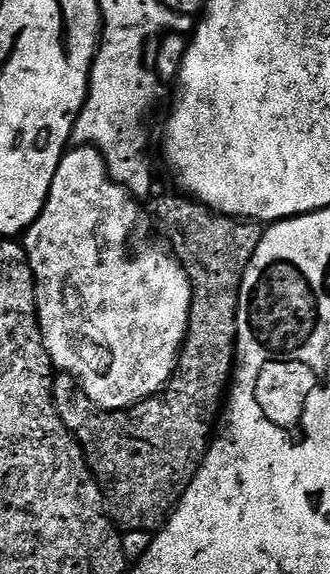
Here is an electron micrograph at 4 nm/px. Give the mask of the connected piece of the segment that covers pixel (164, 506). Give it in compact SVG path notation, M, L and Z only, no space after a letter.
M177 195L178 197L158 197L155 196L149 202L150 209L154 213L158 213L158 229L167 237L169 248L175 257L181 261L182 266L186 269L186 274L190 277L190 284L194 287L194 302L190 308L190 330L186 332L186 341L182 344L182 354L178 357L178 370L174 373L174 378L169 381L161 393L157 393L155 397L149 397L147 401L142 401L138 405L133 405L130 409L100 409L90 404L90 400L86 397L86 392L79 389L78 381L74 377L68 376L66 373L58 373L54 378L54 406L60 415L60 419L64 423L64 427L68 427L68 431L78 440L82 447L82 453L86 457L86 462L90 465L90 471L94 478L98 481L99 487L102 488L102 494L106 497L108 512L117 528L130 533L147 533L153 534L162 528L169 519L171 513L178 508L178 500L184 495L186 488L192 483L192 479L198 474L198 469L202 465L202 461L206 458L206 451L210 448L210 442L216 433L216 422L220 417L220 410L224 405L224 398L228 393L228 386L232 381L232 374L236 364L236 346L238 344L238 300L240 299L240 287L244 279L244 271L248 267L248 263L252 263L252 255L256 255L256 247L260 247L260 239L262 238L264 229L257 221L243 219L241 217L224 217L220 213L209 209L207 205L201 205L199 201L193 200L185 195Z

